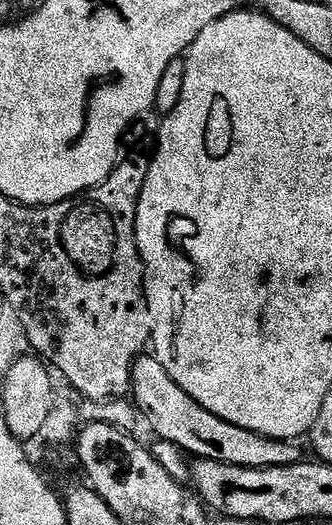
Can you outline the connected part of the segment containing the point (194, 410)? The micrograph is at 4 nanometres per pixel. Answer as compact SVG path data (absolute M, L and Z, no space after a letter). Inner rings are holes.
M142 354L133 363L131 400L140 419L145 424L149 423L149 428L154 432L154 437L157 440L171 442L176 448L181 449L182 453L198 460L214 460L215 462L223 462L227 466L241 466L243 468L279 468L302 463L303 456L297 449L296 443L288 440L272 440L266 436L255 434L251 430L243 430L239 426L211 414L211 410L199 406L199 402L195 402L195 398L191 398L191 394L187 394L187 390L183 390L183 386L179 386L175 382L175 378L171 378L171 374L167 374L167 370L163 370L163 362L159 362L157 357L152 354Z

